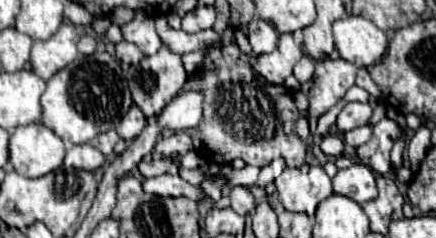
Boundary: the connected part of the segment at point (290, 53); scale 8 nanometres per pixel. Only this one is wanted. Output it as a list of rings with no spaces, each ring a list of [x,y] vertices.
[[[291,34],[279,36],[279,46],[271,54],[259,54],[255,60],[255,72],[271,84],[283,84],[293,74],[293,66],[303,58],[301,46],[295,44]]]

